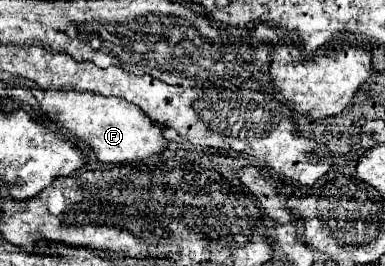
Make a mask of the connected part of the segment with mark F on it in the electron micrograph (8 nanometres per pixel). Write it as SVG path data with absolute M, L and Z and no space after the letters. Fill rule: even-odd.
M32 89L36 95L42 113L50 115L50 123L58 127L58 133L74 135L86 141L102 163L124 163L150 157L160 153L166 147L166 139L162 135L164 125L152 121L142 109L134 103L128 103L120 97L104 97L82 91L44 91Z

